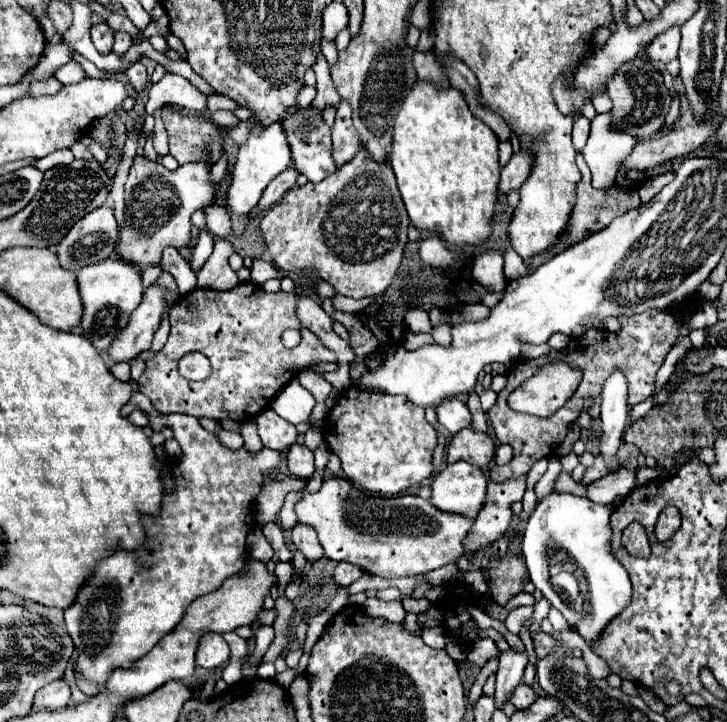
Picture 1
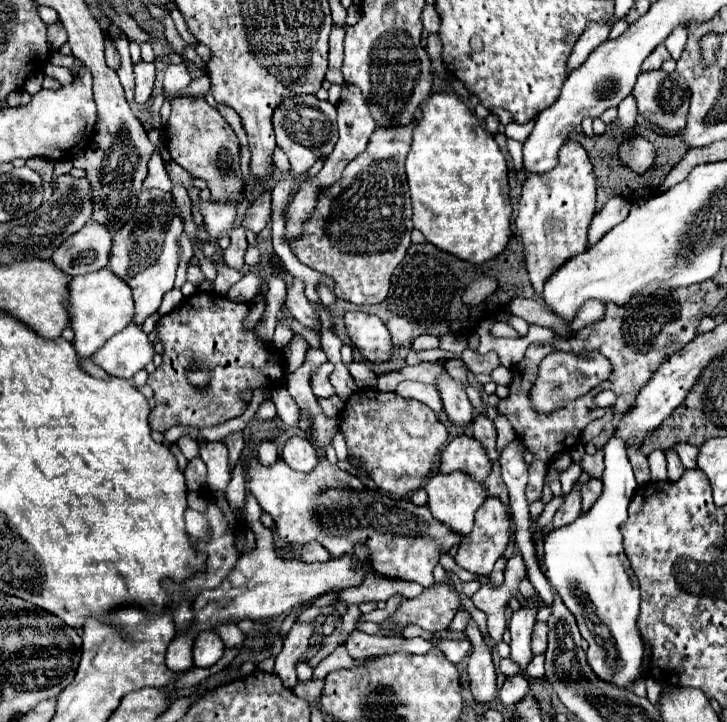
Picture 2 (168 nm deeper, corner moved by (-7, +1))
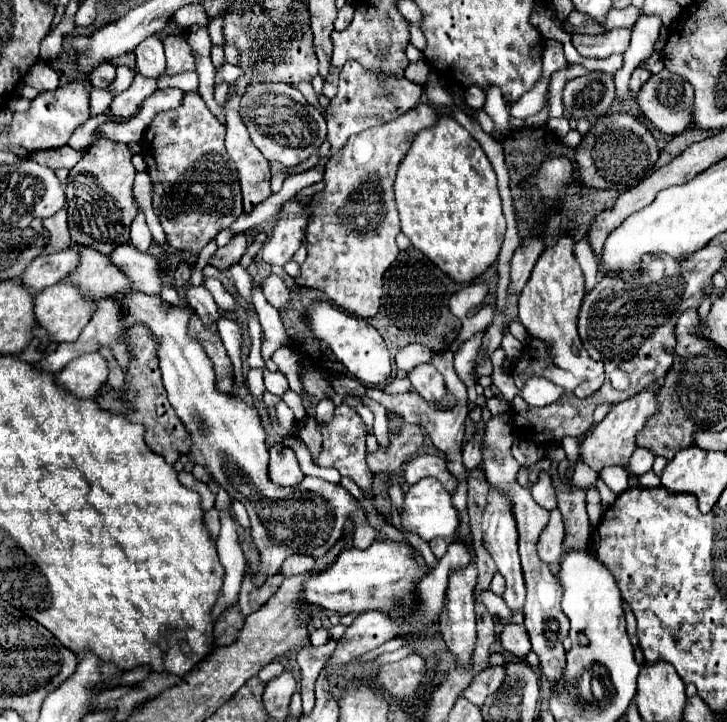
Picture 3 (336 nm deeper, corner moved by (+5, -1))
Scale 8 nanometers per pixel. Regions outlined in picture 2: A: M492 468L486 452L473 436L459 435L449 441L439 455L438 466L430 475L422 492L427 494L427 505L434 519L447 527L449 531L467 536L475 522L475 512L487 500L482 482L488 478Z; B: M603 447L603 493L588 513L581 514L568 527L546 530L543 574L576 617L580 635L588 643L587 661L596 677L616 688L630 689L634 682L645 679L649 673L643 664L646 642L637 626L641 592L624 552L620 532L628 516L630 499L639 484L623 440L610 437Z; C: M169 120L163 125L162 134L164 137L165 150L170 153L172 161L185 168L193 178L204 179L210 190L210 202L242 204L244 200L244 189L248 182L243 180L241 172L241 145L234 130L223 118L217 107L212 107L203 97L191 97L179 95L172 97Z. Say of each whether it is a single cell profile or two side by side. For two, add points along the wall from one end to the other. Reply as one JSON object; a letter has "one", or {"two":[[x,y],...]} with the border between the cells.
{"A":{"two":[[435,471],[442,473],[456,470],[462,471],[480,483]]},"B":"one","C":"one"}

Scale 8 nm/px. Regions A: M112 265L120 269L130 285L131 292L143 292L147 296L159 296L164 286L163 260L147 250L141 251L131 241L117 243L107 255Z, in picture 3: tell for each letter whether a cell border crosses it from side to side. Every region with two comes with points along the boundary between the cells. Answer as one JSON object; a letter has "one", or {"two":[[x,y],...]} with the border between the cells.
{"A":"one"}

